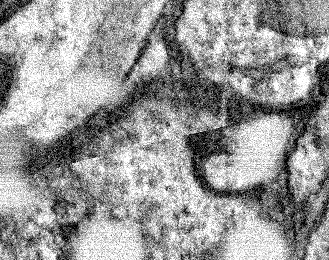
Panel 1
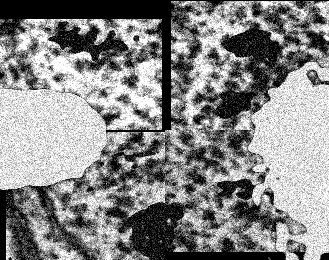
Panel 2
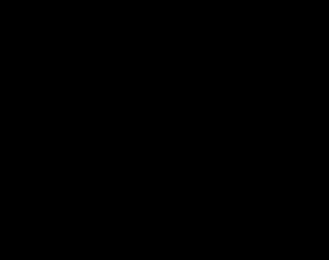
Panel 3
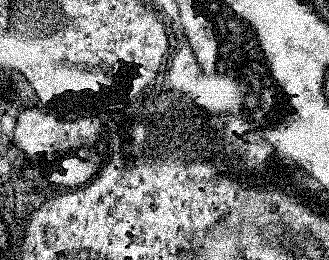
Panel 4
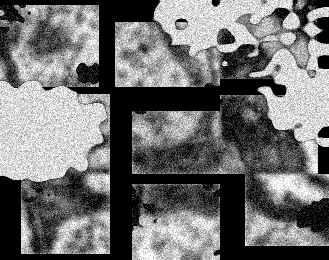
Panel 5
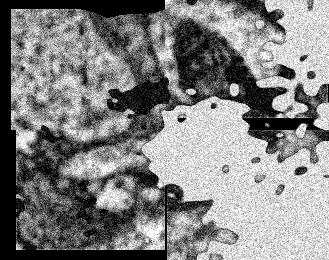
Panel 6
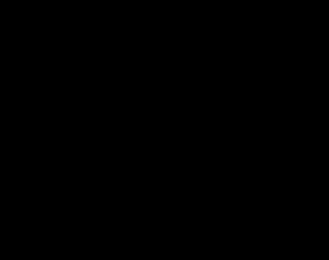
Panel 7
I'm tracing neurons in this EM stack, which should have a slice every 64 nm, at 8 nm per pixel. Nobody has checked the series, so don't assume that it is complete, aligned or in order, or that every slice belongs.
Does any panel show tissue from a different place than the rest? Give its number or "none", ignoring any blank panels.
2

